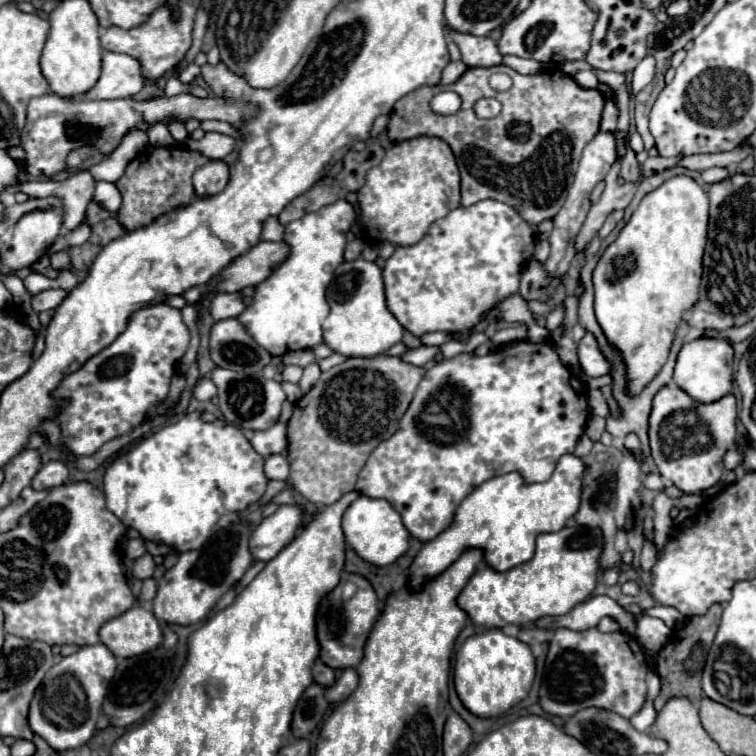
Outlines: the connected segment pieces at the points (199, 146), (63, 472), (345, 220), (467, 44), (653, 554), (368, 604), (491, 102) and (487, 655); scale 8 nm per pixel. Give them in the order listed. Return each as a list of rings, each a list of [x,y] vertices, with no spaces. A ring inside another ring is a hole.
[[[205,133],[205,137],[199,141],[187,137],[187,139],[179,141],[177,145],[193,149],[193,151],[197,151],[209,159],[225,159],[235,149],[233,137],[223,135],[223,133]]]
[[[49,461],[45,463],[31,481],[35,491],[47,491],[67,483],[67,465],[63,461]]]
[[[337,199],[285,225],[283,243],[289,247],[287,259],[273,269],[269,279],[255,285],[253,303],[237,315],[253,341],[271,355],[277,357],[297,349],[313,349],[321,343],[321,323],[329,315],[325,291],[335,269],[344,261],[345,235],[353,221],[353,207],[345,199]]]
[[[447,29],[449,37],[455,41],[455,45],[461,51],[461,61],[467,67],[493,67],[503,61],[503,55],[499,53],[497,43],[491,37],[477,37],[471,33],[459,33],[453,29]]]
[[[645,539],[643,541],[643,551],[641,551],[639,559],[641,559],[641,569],[649,571],[655,565],[655,561],[657,561],[657,545],[653,541]]]
[[[345,573],[339,581],[339,585],[321,601],[319,613],[317,613],[317,637],[321,643],[321,661],[333,669],[347,669],[347,667],[357,667],[357,661],[361,661],[361,649],[365,645],[365,637],[369,637],[369,629],[373,629],[373,621],[377,621],[379,605],[377,605],[377,595],[371,587],[371,583],[353,573]],[[353,581],[355,583],[355,595],[345,599],[343,589],[345,585]]]
[[[481,99],[481,101],[477,101],[477,105],[475,105],[475,113],[477,113],[479,117],[485,117],[485,119],[497,117],[499,111],[501,111],[501,105],[495,103],[495,99]]]
[[[501,629],[471,635],[455,655],[453,681],[463,705],[477,717],[495,717],[529,695],[535,679],[535,657],[527,643],[505,635]]]

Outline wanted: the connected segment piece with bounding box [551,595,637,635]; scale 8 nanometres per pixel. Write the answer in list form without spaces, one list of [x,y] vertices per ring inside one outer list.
[[[607,595],[589,597],[583,603],[575,605],[567,615],[555,617],[551,623],[551,629],[567,627],[573,631],[585,631],[585,629],[595,627],[601,617],[611,617],[623,633],[629,633],[629,635],[635,633],[635,627],[637,627],[635,615],[625,611],[617,601],[613,601]]]

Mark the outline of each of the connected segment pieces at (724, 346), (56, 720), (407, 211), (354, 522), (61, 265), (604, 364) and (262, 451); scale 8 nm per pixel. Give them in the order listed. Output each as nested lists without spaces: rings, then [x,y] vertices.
[[[697,337],[687,341],[677,357],[673,383],[683,389],[695,403],[713,403],[731,393],[733,383],[733,347],[727,339]]]
[[[103,643],[81,647],[77,653],[63,657],[57,665],[53,665],[31,701],[29,725],[33,733],[41,735],[51,747],[55,747],[55,751],[85,745],[95,733],[95,723],[101,715],[101,701],[115,667],[117,661]]]
[[[415,137],[401,143],[395,143],[391,149],[385,151],[383,161],[369,169],[365,177],[365,185],[357,191],[357,201],[361,209],[361,221],[371,239],[369,243],[377,245],[377,241],[387,241],[391,245],[413,245],[421,241],[421,237],[427,233],[431,223],[443,215],[447,215],[451,209],[459,207],[459,169],[455,163],[455,157],[445,145],[445,141],[437,137]]]
[[[361,495],[357,501],[353,501],[353,505],[345,511],[343,531],[347,543],[357,551],[357,555],[373,565],[389,565],[397,561],[409,547],[409,531],[405,529],[401,515],[385,499]]]
[[[57,251],[51,255],[51,265],[57,269],[57,271],[65,271],[65,269],[71,269],[71,263],[69,263],[69,255],[65,251]]]
[[[587,333],[579,343],[579,361],[583,367],[583,373],[587,377],[601,377],[611,371],[609,359],[603,355],[603,351],[597,345],[597,339],[593,333]]]
[[[275,423],[273,427],[269,427],[265,431],[255,431],[251,445],[261,457],[269,457],[273,453],[283,453],[285,451],[285,425]]]

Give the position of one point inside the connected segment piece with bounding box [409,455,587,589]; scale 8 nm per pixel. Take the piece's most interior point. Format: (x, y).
(503, 516)

